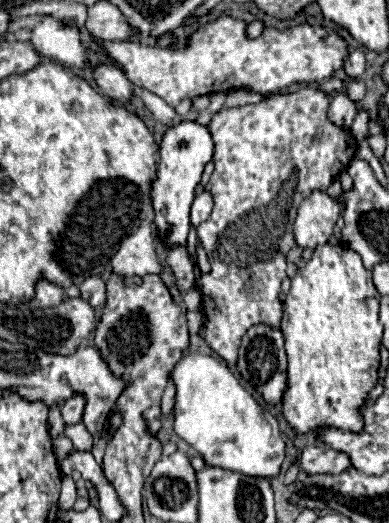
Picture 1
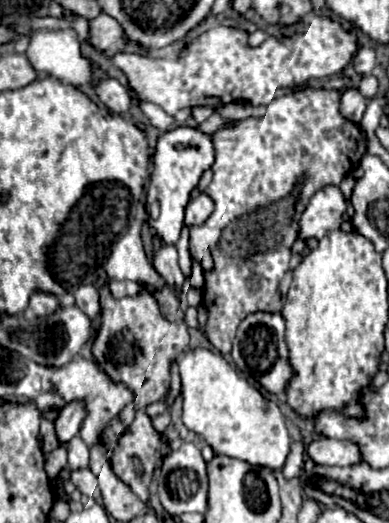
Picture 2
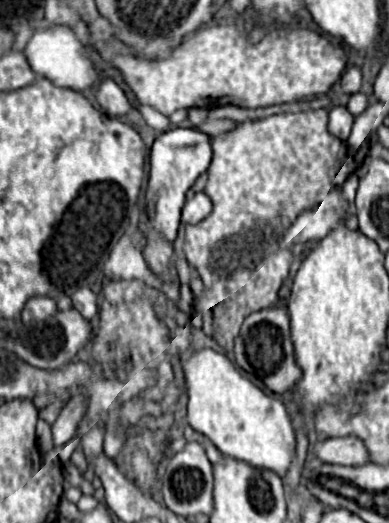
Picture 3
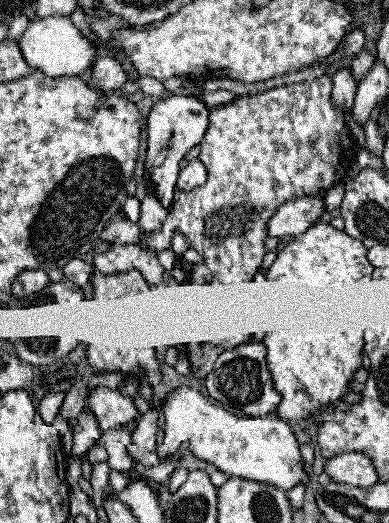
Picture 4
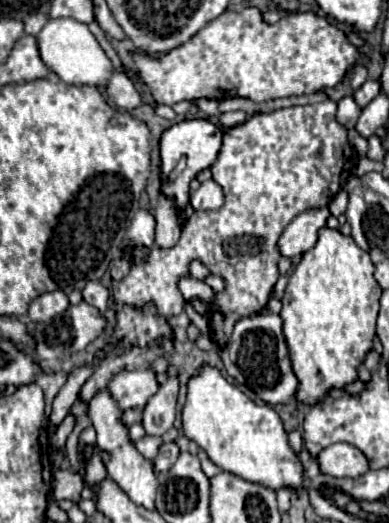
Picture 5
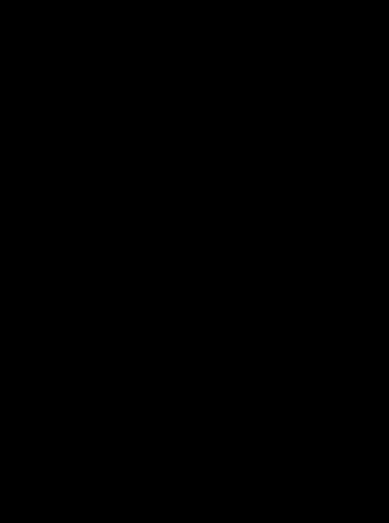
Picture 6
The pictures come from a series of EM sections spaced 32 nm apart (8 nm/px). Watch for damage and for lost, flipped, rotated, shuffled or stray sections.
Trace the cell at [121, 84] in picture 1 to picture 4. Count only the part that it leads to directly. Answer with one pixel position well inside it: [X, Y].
[106, 73]

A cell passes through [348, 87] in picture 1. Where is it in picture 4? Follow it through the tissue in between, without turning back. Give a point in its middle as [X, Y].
[364, 62]

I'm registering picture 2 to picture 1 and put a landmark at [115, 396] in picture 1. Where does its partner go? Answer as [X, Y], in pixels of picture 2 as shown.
[113, 409]

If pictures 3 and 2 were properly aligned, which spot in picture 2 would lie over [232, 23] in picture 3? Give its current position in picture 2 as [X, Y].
[236, 23]

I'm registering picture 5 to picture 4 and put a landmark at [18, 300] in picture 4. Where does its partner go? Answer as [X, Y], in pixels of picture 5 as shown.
[36, 321]

